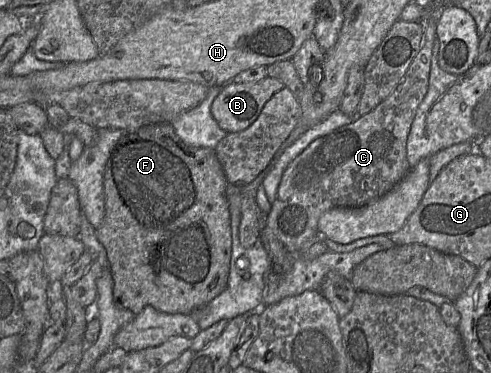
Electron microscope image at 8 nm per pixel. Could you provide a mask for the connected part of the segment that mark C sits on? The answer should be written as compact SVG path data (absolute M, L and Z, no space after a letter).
M424 17L423 45L403 80L394 92L371 112L361 115L352 123L341 126L315 139L284 170L271 210L263 218L264 230L270 230L294 254L318 233L321 215L333 208L362 207L374 202L394 188L412 168L407 159L407 139L417 109L429 88L432 49L436 40L436 17Z

